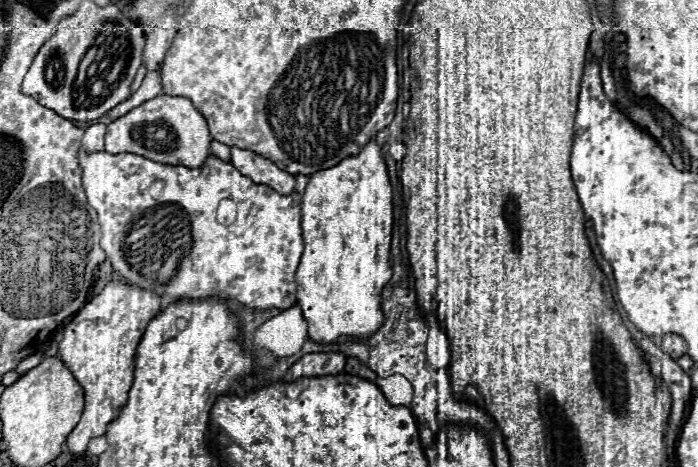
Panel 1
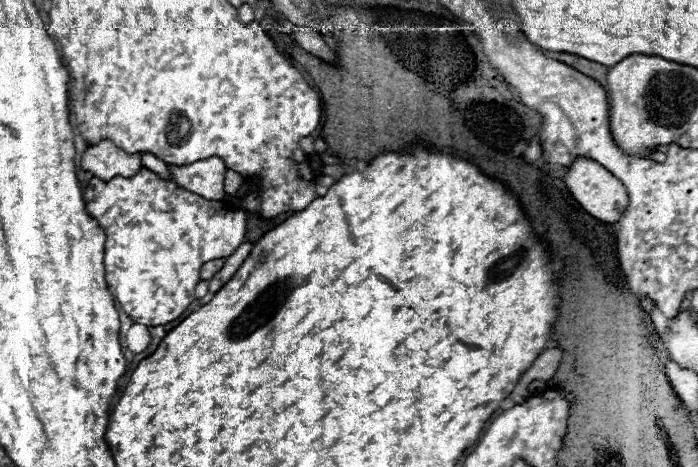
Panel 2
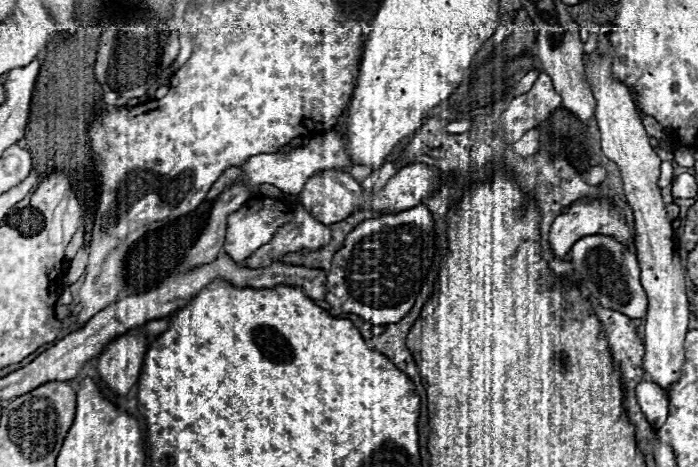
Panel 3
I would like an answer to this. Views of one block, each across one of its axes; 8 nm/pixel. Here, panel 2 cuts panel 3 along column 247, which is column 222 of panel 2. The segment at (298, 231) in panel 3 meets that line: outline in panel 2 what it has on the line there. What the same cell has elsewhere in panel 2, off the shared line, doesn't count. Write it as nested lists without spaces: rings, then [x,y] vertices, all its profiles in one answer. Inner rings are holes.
[[[220,258],[220,260],[210,260],[210,262],[206,262],[204,266],[202,266],[202,270],[200,270],[200,280],[210,280],[220,268],[224,266],[224,258]]]

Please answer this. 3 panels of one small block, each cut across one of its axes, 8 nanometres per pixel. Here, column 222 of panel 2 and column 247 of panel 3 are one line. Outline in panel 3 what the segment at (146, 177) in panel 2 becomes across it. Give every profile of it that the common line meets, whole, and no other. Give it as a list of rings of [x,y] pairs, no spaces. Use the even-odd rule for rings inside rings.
[[[260,198],[260,200],[250,200],[248,204],[244,204],[238,212],[230,214],[228,218],[228,228],[226,228],[226,244],[224,250],[228,252],[228,256],[232,256],[234,260],[246,260],[248,256],[252,256],[260,246],[268,244],[274,234],[280,230],[282,224],[286,224],[288,220],[292,220],[292,210],[286,208],[282,202],[278,200],[268,200],[268,198]]]

